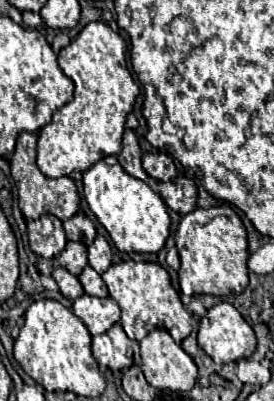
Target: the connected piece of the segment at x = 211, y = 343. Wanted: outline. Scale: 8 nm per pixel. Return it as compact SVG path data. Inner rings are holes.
M219 302L201 318L199 346L217 364L229 364L249 358L257 348L257 340L243 316L231 304Z

